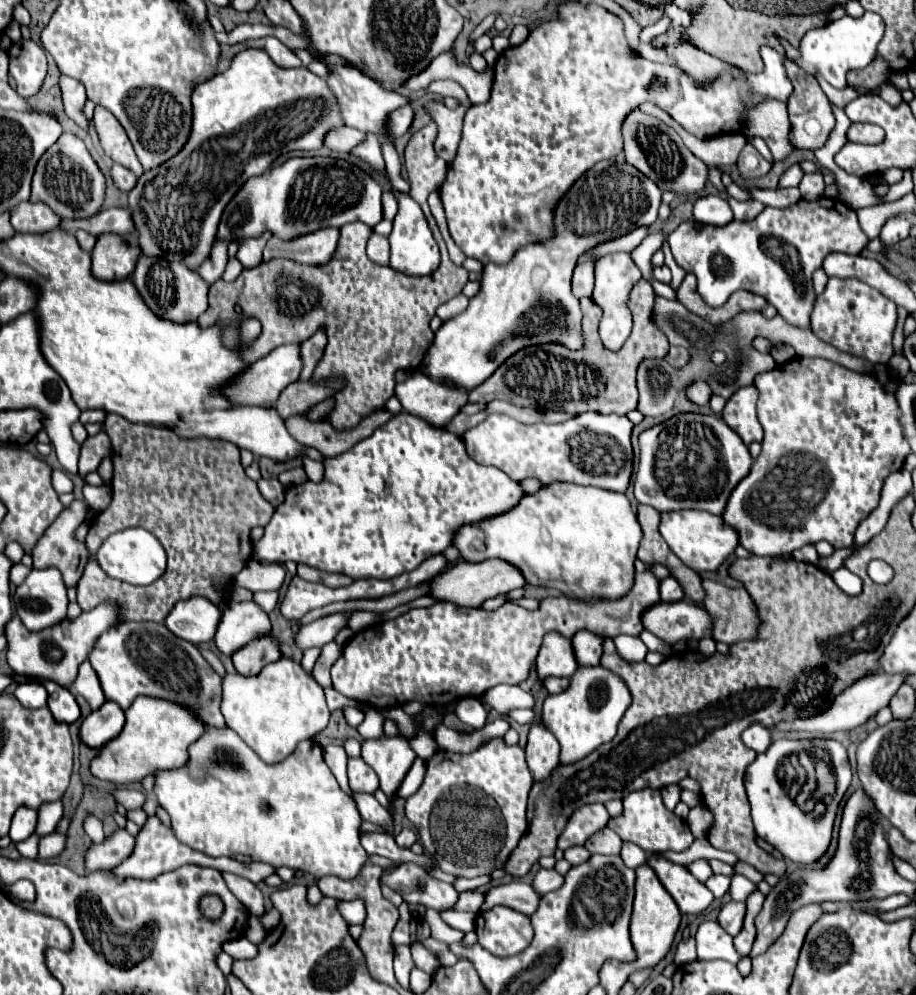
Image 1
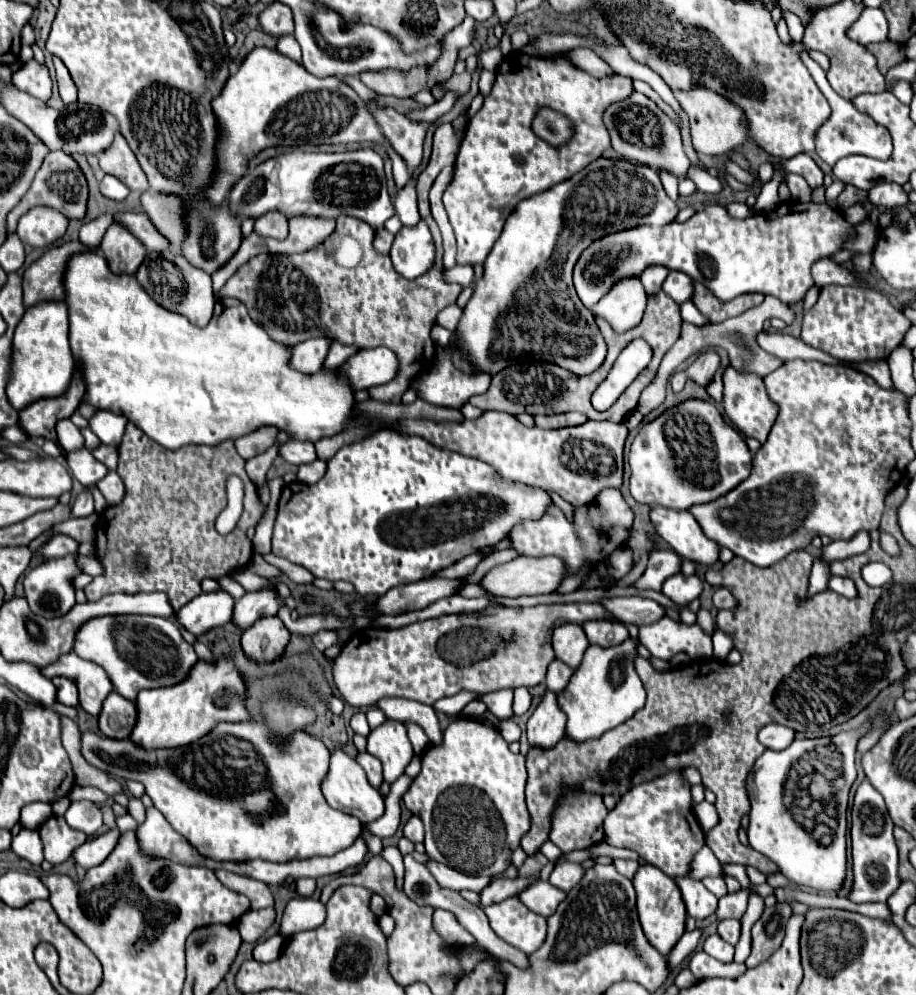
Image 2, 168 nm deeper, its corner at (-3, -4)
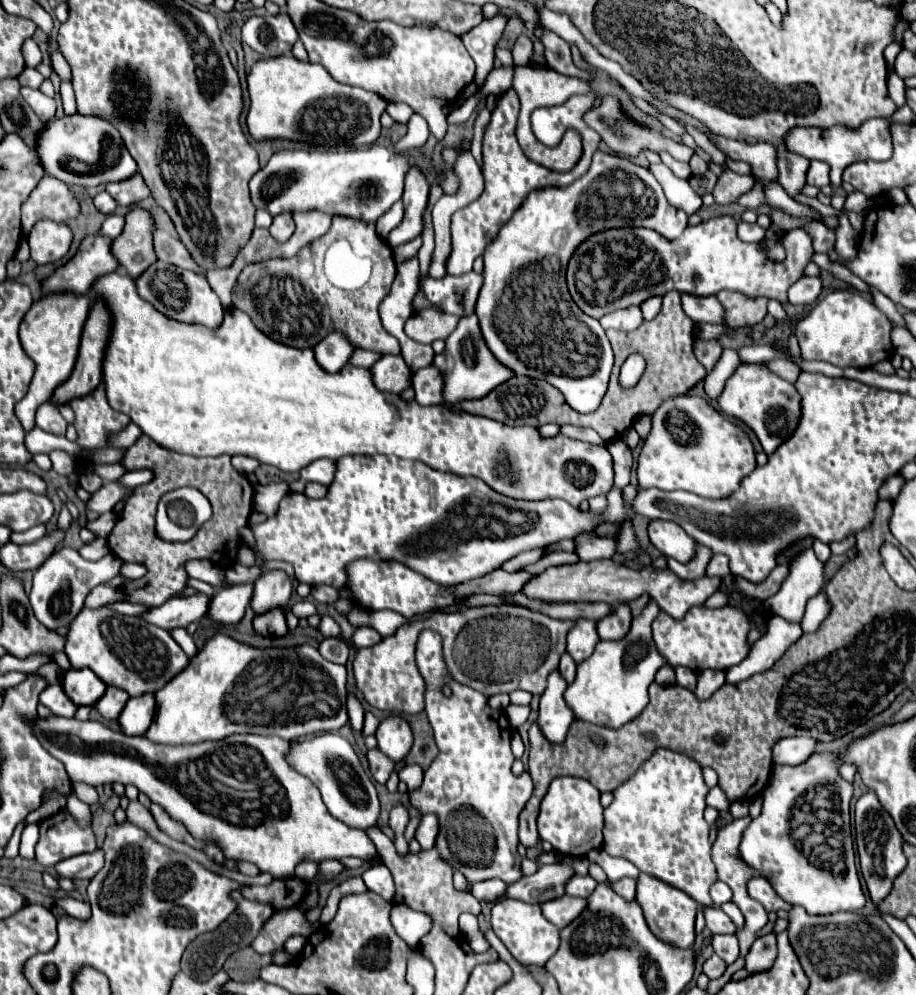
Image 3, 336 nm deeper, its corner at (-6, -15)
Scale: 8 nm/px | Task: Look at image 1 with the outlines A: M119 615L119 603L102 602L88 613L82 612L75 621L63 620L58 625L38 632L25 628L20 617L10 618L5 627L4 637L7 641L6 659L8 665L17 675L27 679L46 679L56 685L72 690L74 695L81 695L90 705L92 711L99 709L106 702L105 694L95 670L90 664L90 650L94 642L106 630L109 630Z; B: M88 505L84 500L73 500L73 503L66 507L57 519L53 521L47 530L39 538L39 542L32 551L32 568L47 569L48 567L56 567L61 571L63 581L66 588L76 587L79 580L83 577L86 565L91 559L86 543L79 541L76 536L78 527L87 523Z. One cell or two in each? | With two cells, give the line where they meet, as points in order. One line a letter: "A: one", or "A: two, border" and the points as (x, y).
A: two, border (87, 660), (78, 667), (76, 678), (70, 687), (71, 689)
B: one

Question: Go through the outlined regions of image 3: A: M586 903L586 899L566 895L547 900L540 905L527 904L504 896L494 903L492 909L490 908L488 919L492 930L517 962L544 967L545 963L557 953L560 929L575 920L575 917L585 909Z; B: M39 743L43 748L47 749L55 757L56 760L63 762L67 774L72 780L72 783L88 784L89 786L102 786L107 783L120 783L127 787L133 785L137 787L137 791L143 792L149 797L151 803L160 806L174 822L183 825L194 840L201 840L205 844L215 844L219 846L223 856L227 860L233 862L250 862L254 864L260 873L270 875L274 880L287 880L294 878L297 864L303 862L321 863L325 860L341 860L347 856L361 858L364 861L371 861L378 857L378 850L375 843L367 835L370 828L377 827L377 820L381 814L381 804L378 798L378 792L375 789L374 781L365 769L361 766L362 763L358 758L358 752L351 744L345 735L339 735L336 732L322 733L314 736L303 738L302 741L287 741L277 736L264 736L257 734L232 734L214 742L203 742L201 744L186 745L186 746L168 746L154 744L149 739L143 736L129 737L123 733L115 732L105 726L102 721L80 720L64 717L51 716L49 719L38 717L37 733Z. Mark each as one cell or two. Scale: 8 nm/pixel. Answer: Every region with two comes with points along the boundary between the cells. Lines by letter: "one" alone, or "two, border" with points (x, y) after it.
A: two, border (540, 905), (541, 913), (555, 926), (560, 928)
B: two, border (291, 742), (287, 760), (315, 786), (327, 810), (344, 823), (366, 831)

